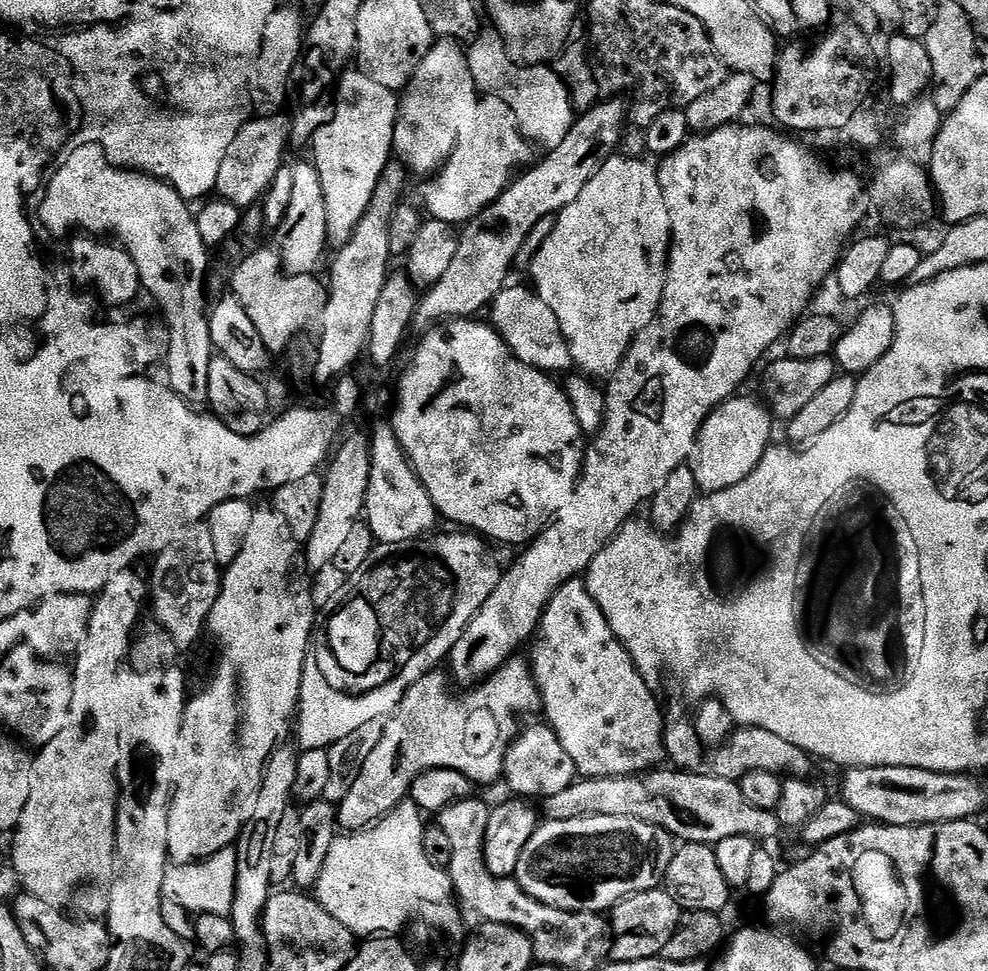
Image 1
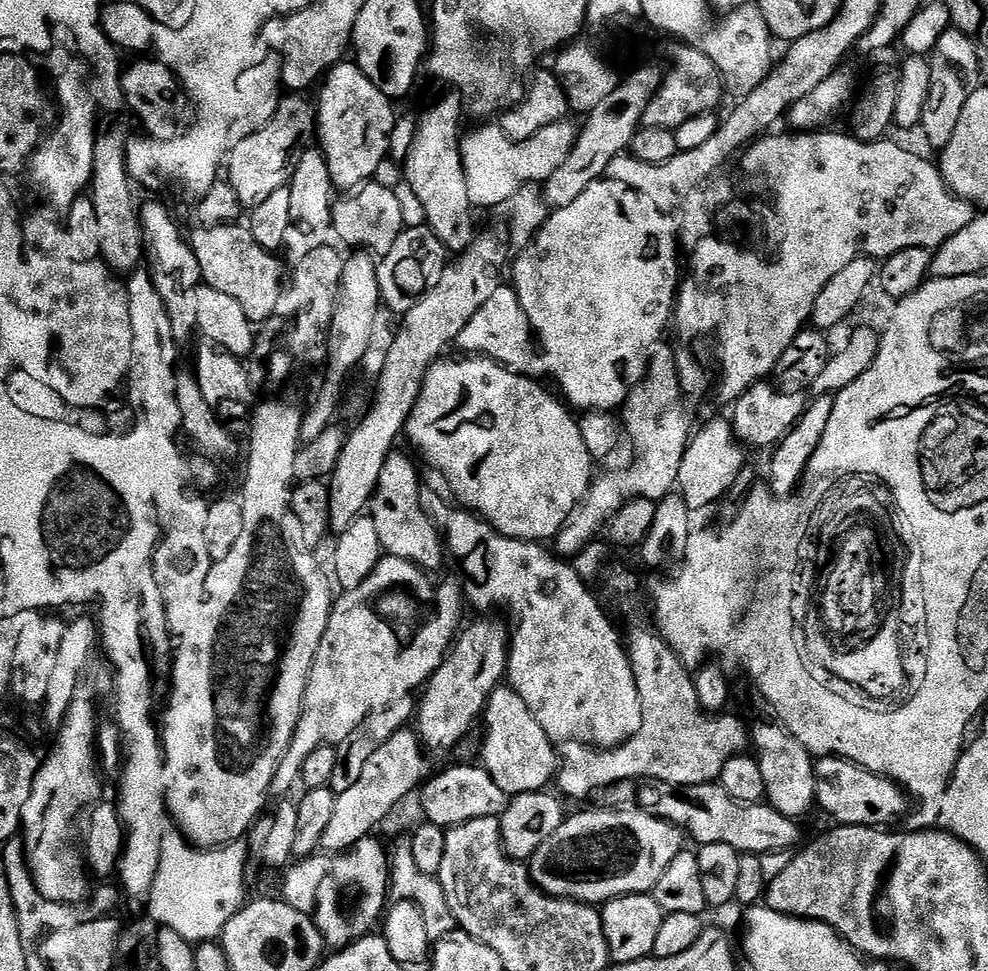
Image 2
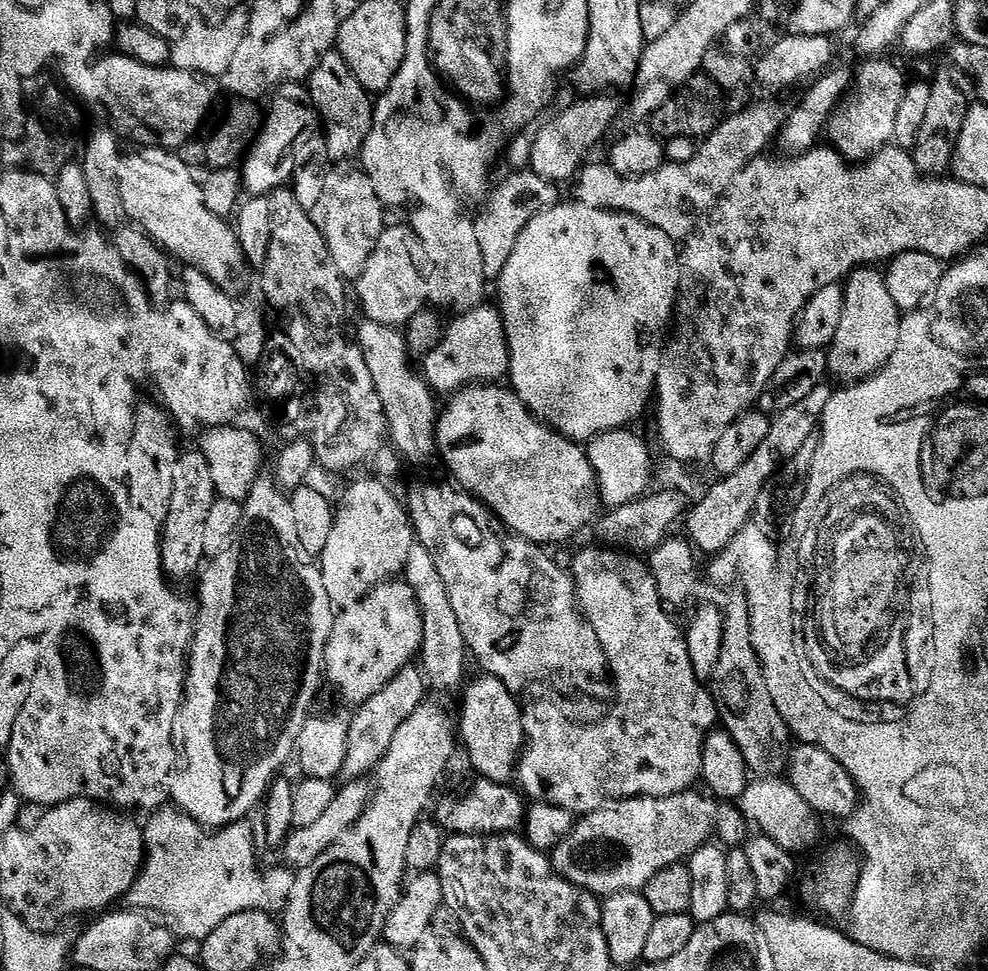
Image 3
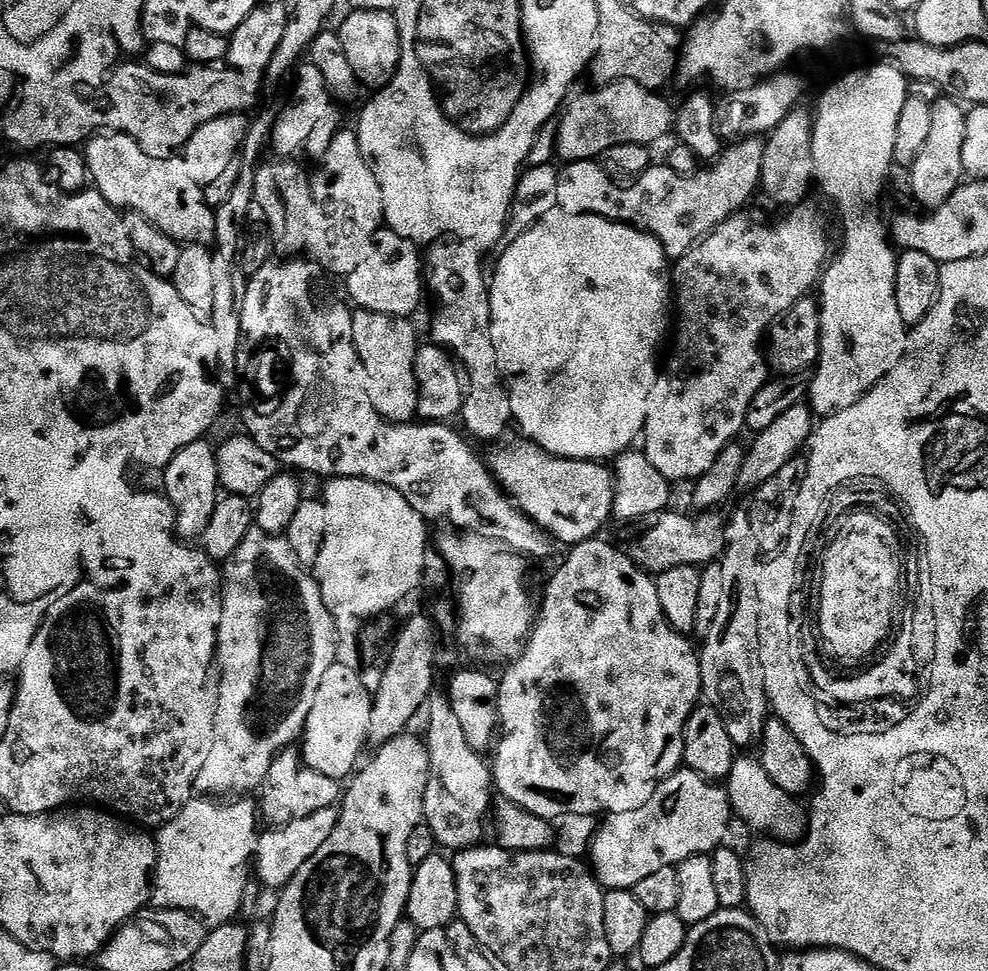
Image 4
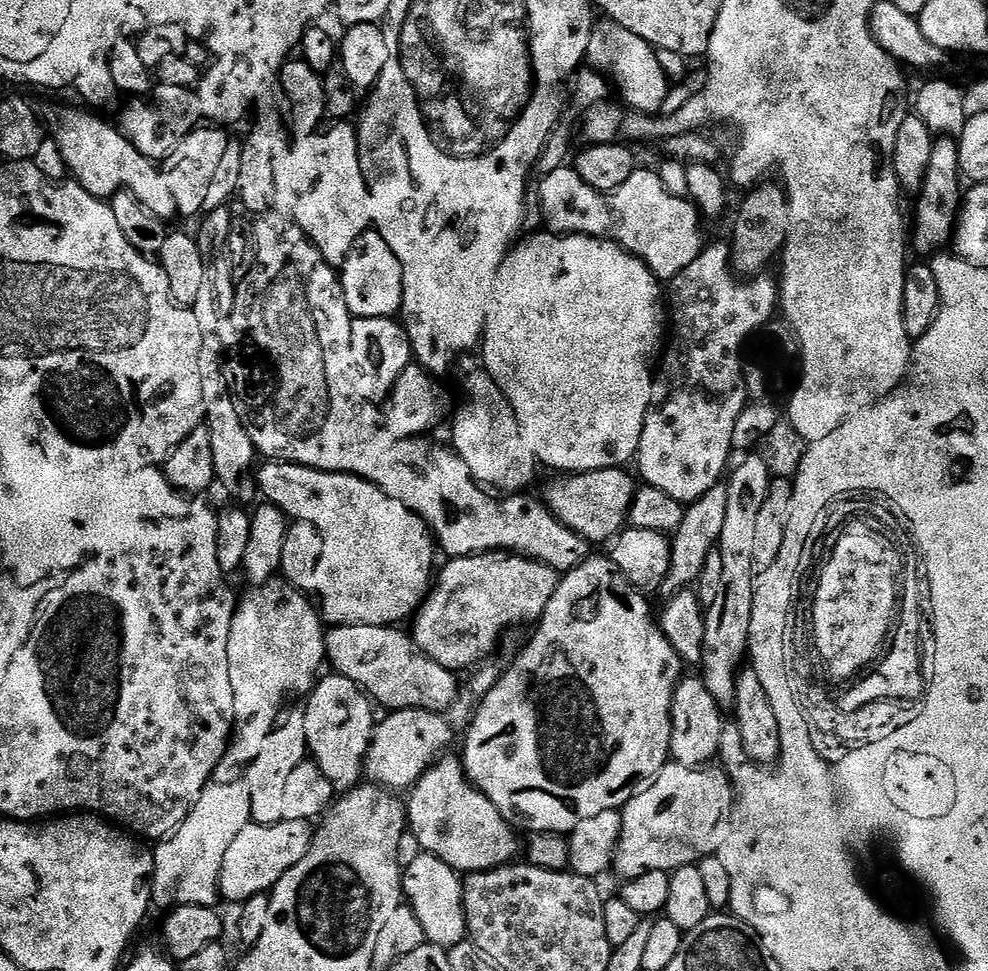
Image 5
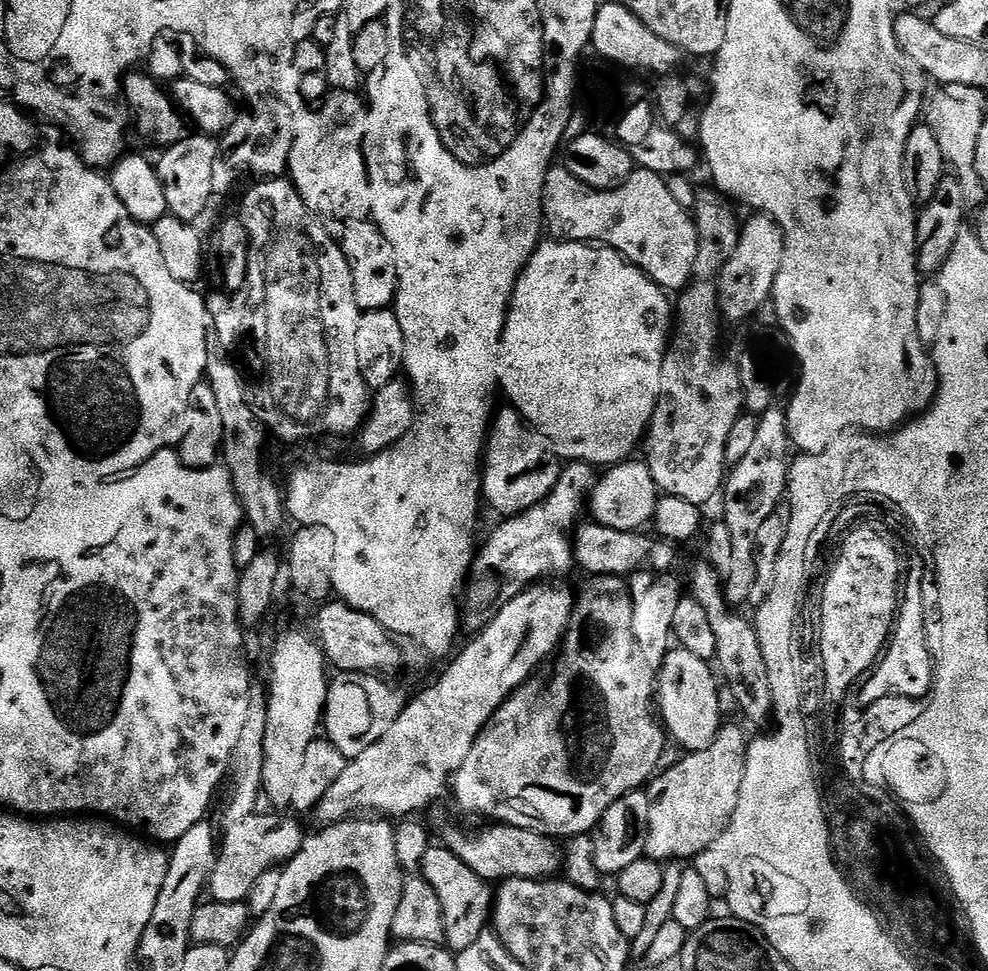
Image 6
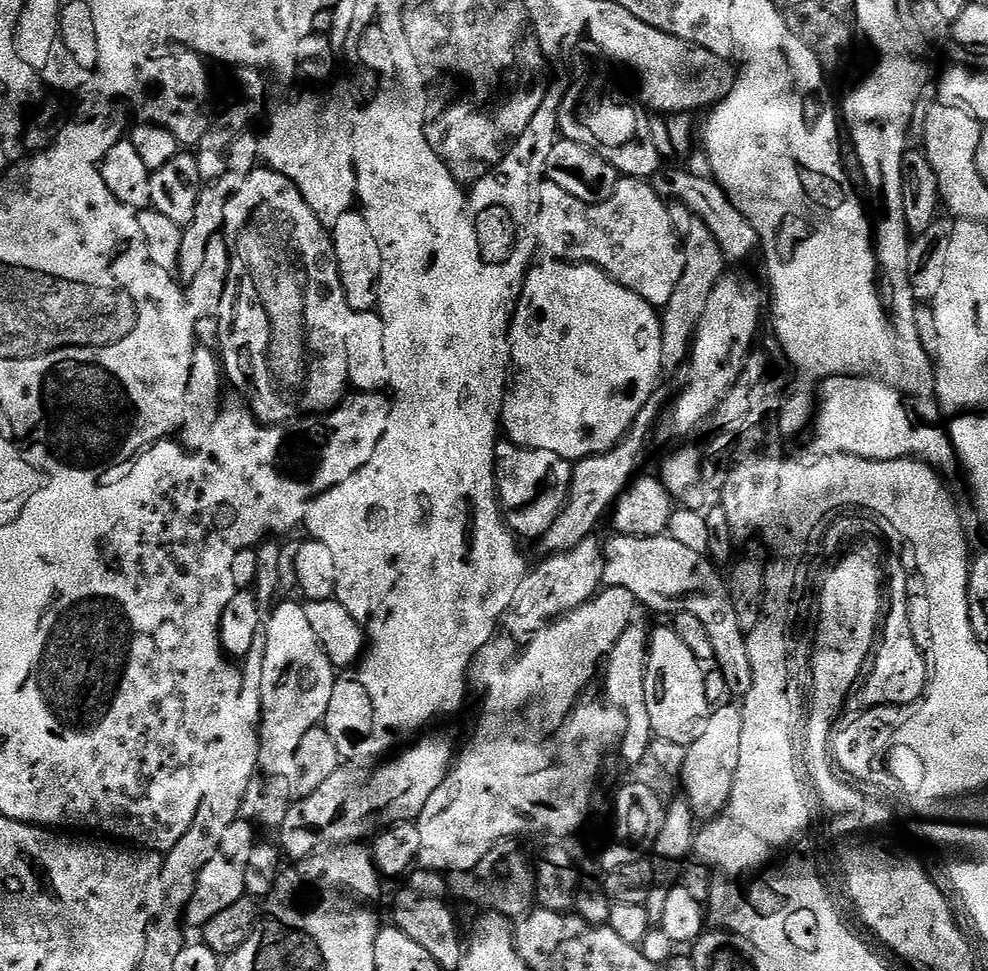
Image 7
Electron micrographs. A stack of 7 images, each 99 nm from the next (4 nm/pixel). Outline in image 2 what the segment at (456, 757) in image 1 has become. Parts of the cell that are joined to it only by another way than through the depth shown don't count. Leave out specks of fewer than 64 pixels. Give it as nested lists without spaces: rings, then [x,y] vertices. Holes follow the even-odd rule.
[[[415,731],[396,732],[385,744],[370,754],[370,762],[350,790],[339,793],[334,802],[334,814],[322,833],[320,848],[331,854],[344,854],[360,840],[369,839],[372,832],[408,795],[415,793],[430,775],[425,749]]]

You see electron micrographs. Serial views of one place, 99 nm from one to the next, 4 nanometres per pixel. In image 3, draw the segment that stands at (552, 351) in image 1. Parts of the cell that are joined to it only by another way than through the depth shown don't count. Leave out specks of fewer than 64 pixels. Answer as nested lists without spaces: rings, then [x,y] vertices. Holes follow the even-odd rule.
[[[488,302],[480,303],[477,308],[471,308],[455,317],[457,320],[452,325],[447,325],[446,331],[427,356],[423,357],[422,377],[433,393],[451,394],[460,391],[465,386],[476,386],[481,382],[500,382],[508,375],[508,339],[504,333],[504,319],[500,317],[499,307],[488,305]]]

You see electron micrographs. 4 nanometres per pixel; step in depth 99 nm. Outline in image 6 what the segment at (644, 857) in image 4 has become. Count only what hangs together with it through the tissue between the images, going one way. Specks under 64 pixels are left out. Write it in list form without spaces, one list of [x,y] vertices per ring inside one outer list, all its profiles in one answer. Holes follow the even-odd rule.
[[[736,722],[725,723],[710,746],[684,754],[673,768],[665,767],[647,785],[648,833],[644,838],[647,859],[688,860],[715,845],[736,812],[744,777],[745,751],[743,730]]]

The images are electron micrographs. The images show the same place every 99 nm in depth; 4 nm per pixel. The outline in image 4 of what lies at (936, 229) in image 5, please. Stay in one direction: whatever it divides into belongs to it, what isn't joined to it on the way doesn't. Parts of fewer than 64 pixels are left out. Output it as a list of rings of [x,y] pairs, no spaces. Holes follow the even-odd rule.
[[[934,111],[930,125],[930,134],[922,145],[918,158],[914,158],[912,167],[907,173],[912,183],[912,196],[921,204],[921,209],[935,210],[942,207],[958,190],[966,173],[962,166],[962,145],[966,142],[966,115],[961,112]]]

